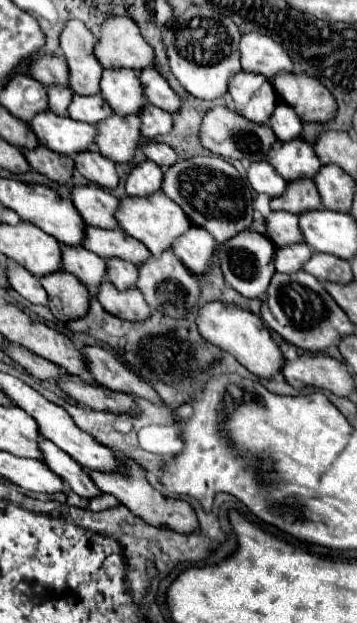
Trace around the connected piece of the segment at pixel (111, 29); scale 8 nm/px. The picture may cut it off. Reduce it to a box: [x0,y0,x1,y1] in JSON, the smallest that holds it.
[94,16,156,72]

